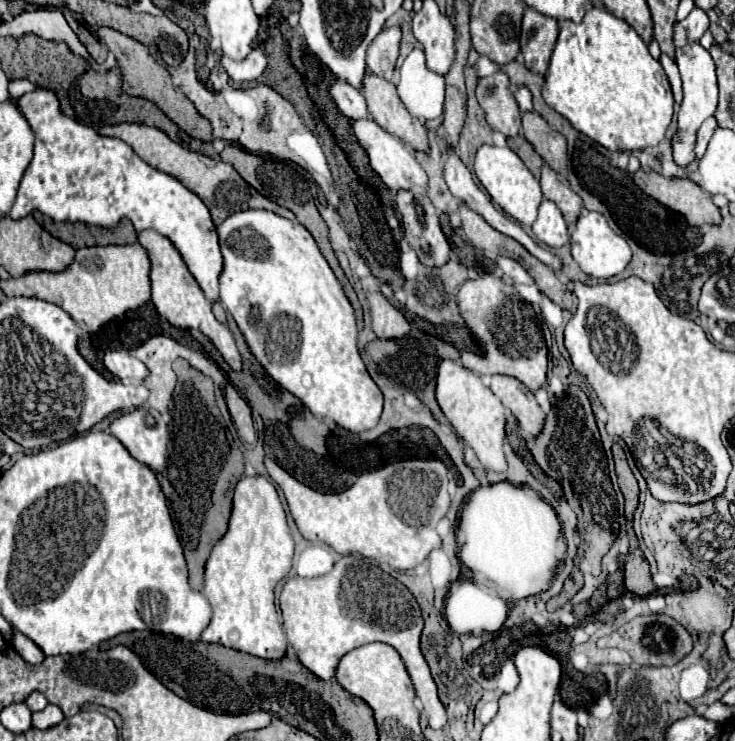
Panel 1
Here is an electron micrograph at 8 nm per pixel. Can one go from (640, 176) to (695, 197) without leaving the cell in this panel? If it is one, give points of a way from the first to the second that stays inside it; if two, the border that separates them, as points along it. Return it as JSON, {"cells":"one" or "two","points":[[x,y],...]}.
{"cells":"one","points":[[666,191]]}

